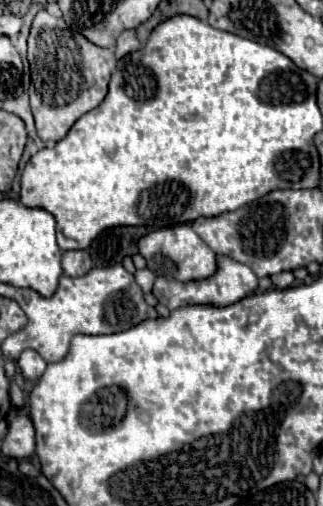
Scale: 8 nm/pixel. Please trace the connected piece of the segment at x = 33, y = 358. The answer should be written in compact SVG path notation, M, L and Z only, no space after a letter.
M25 350L19 356L17 364L19 364L23 376L25 378L31 378L31 380L37 380L45 372L45 368L47 368L47 362L35 350Z

